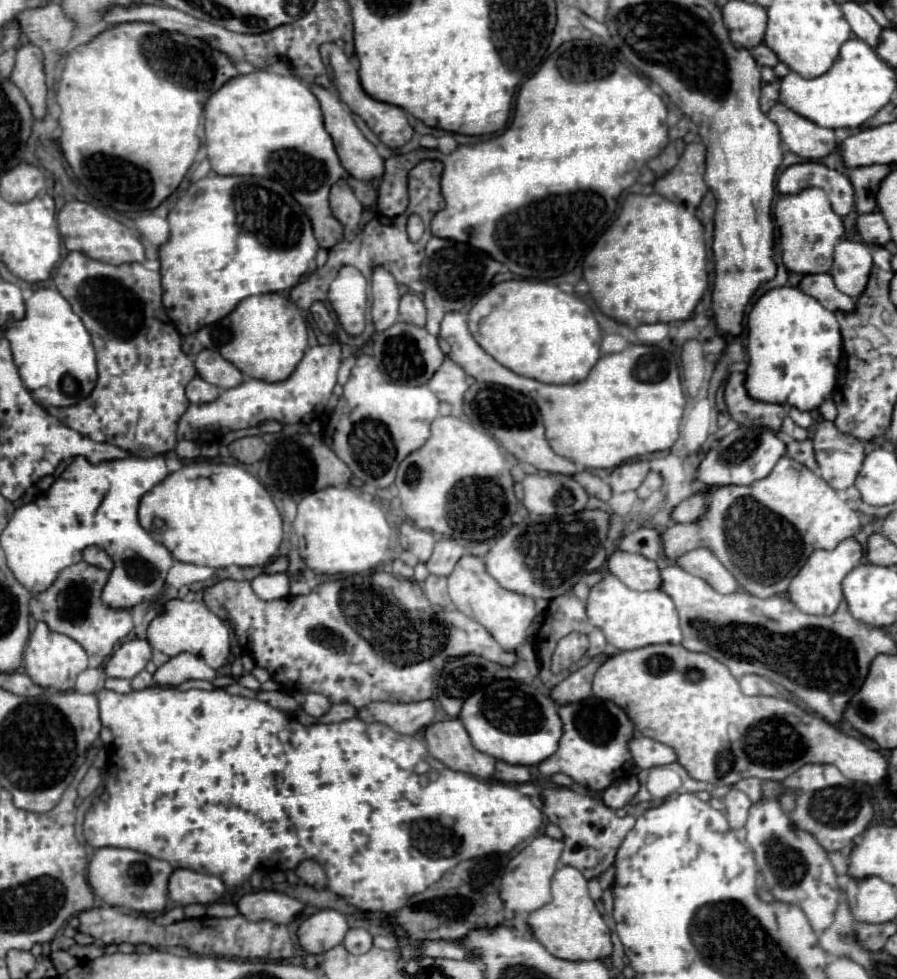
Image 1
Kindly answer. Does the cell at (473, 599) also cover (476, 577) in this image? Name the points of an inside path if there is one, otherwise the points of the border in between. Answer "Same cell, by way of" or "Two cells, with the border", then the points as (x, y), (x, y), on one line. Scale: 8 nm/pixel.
Same cell, by way of (476, 588)

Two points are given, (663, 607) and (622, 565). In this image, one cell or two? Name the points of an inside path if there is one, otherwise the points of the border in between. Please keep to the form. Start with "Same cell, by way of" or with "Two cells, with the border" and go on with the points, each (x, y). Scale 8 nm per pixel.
Two cells, with the border (605, 572), (614, 574), (625, 586), (633, 590), (649, 591), (659, 589)

